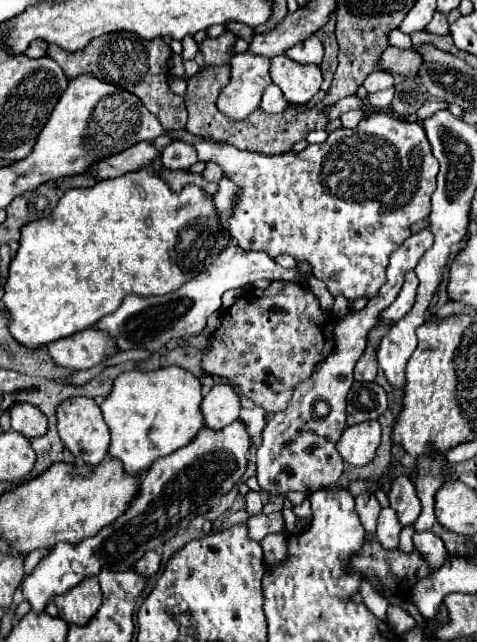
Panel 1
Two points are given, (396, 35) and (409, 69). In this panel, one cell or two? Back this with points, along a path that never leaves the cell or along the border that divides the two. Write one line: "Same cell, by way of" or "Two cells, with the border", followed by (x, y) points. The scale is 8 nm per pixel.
Two cells, with the border (389, 44), (400, 49), (411, 49), (412, 47)

